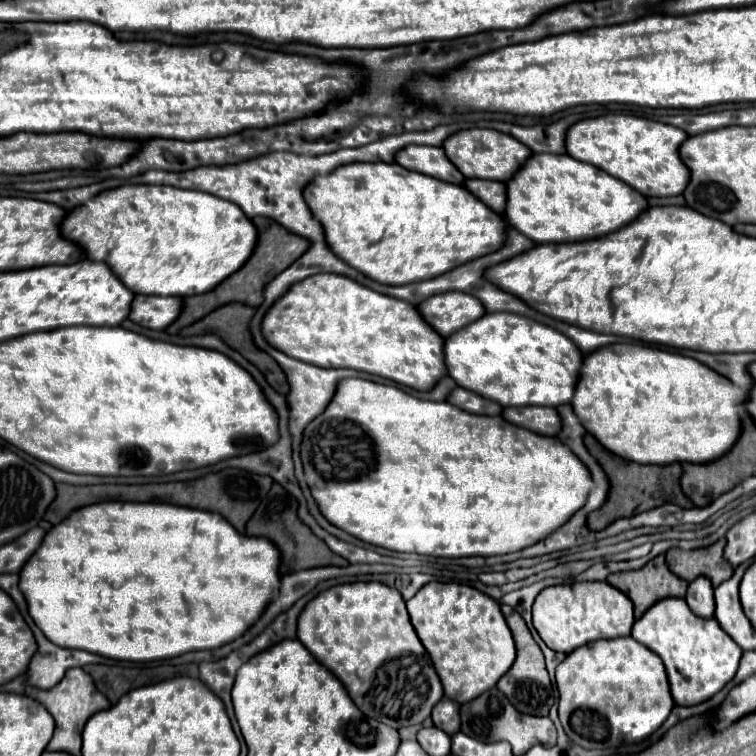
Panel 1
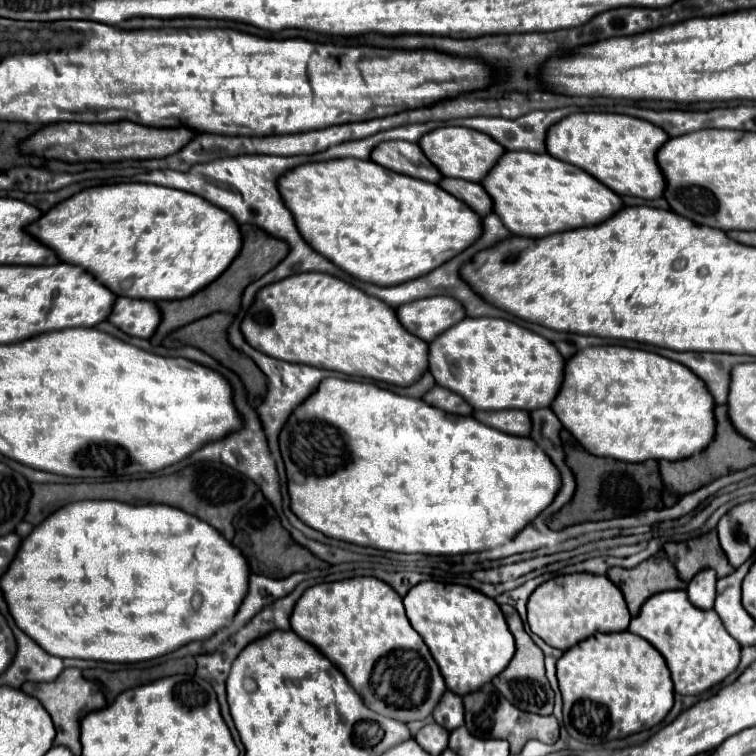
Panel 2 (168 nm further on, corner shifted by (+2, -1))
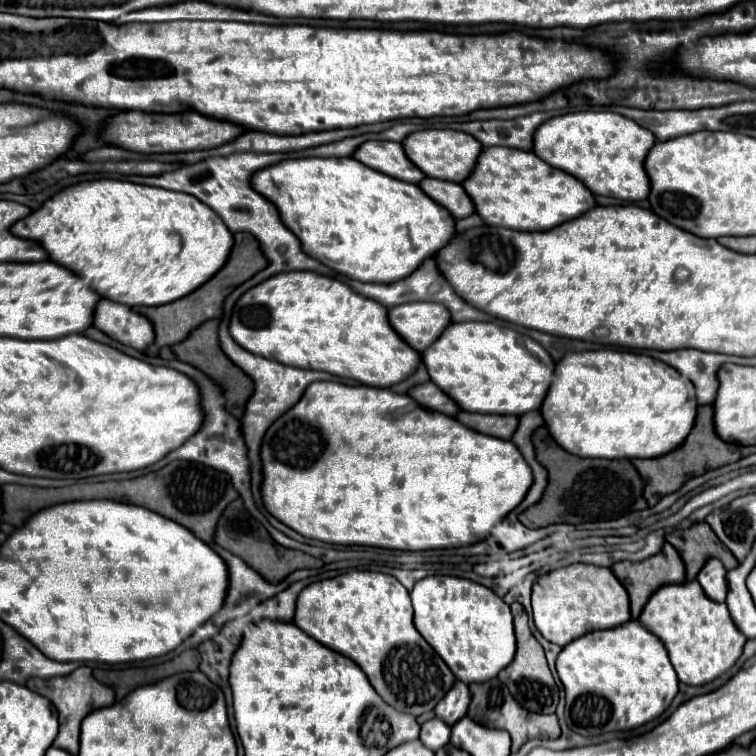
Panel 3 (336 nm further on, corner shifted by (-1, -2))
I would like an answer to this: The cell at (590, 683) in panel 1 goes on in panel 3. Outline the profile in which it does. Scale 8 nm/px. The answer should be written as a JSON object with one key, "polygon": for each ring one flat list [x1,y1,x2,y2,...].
{"polygon":[[636,618,624,622,618,628,588,632,574,642,566,644,556,658,556,672,566,688,566,722,570,730,578,734,602,734,616,730,630,730,658,718,678,692,678,676,668,660,668,652,660,638,654,638,650,630]]}

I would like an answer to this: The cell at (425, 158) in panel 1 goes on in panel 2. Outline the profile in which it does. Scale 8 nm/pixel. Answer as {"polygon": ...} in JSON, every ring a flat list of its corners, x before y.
{"polygon":[[385,141,371,153,371,159,395,173,405,173,415,179,423,179,429,183,439,183,443,175,435,171,431,161,425,157,417,143,409,141]]}

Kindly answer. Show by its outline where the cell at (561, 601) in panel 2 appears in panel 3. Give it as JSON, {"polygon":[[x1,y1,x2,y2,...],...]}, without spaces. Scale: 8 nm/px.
{"polygon":[[570,564,538,576,532,588,532,610,538,632,558,646,566,646,586,632,616,628,630,620,626,588,610,568,594,564]]}

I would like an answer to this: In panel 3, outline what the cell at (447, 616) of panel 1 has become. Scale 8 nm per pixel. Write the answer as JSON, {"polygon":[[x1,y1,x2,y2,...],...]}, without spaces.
{"polygon":[[428,576,412,590,414,626,466,684,484,682,506,668,516,654,510,606,490,588,454,576]]}

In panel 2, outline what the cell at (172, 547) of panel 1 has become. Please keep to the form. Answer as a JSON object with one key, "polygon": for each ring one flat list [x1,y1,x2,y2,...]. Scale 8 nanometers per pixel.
{"polygon":[[77,501,61,507,53,515,49,515,41,525,33,529,29,537,23,539,17,557,9,565,7,573,1,577,1,589,9,611,29,637,35,637,43,649,55,653,55,657,75,657,75,659,93,659,93,661,109,661,109,663,139,663,155,657,163,657,167,653,177,651,179,647,205,641,213,637,221,627,235,617,235,609,239,609,239,601,243,601,243,593,247,593,247,577,251,577,251,569,247,569,247,561,243,561,243,553,231,545,215,527,207,521,189,515,171,505,127,505,121,501]]}

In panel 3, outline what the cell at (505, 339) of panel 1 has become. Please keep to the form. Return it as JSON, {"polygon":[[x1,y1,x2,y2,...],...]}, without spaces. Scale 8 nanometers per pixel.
{"polygon":[[492,322,450,324,422,354,430,380,454,398,460,410,520,416,538,410,552,380,554,362,532,338]]}

